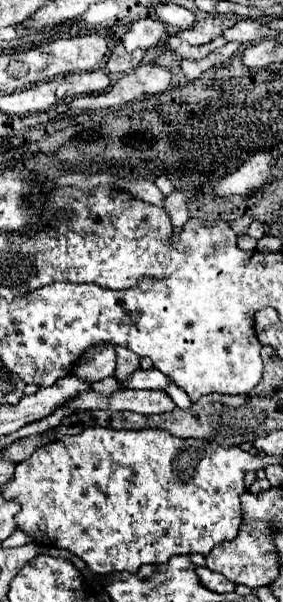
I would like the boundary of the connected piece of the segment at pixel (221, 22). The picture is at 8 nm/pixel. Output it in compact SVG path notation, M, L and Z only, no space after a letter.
M207 17L197 21L191 29L179 31L177 37L185 39L191 45L205 45L209 41L213 41L215 37L219 37L225 29L229 29L235 25L236 21L229 19L229 17Z

